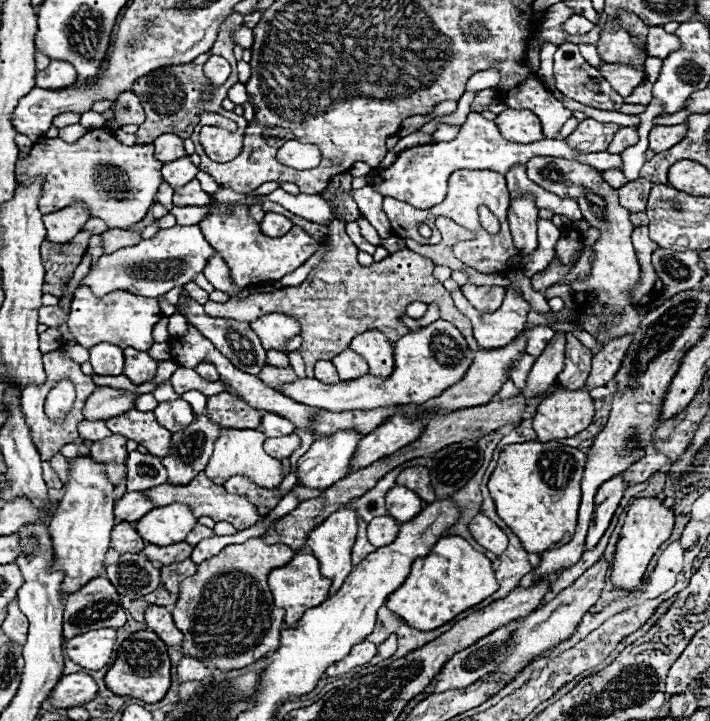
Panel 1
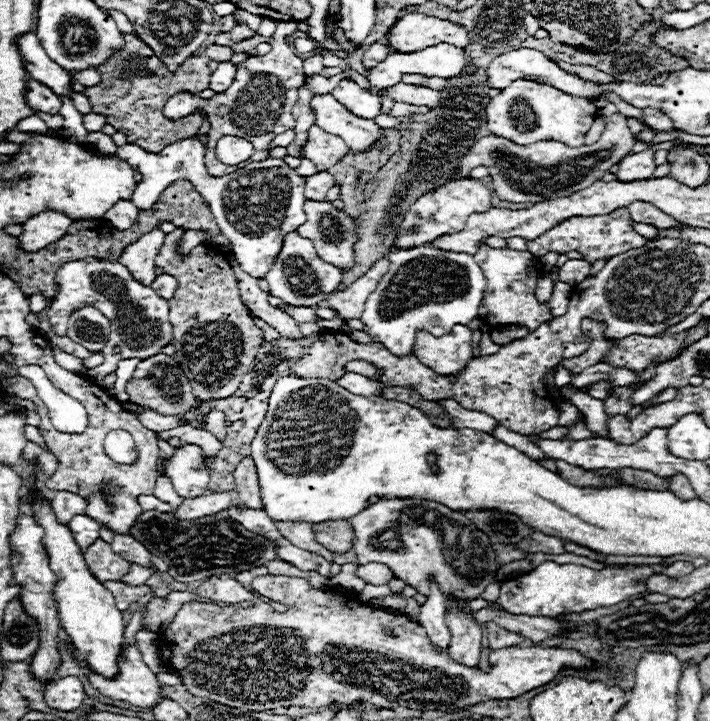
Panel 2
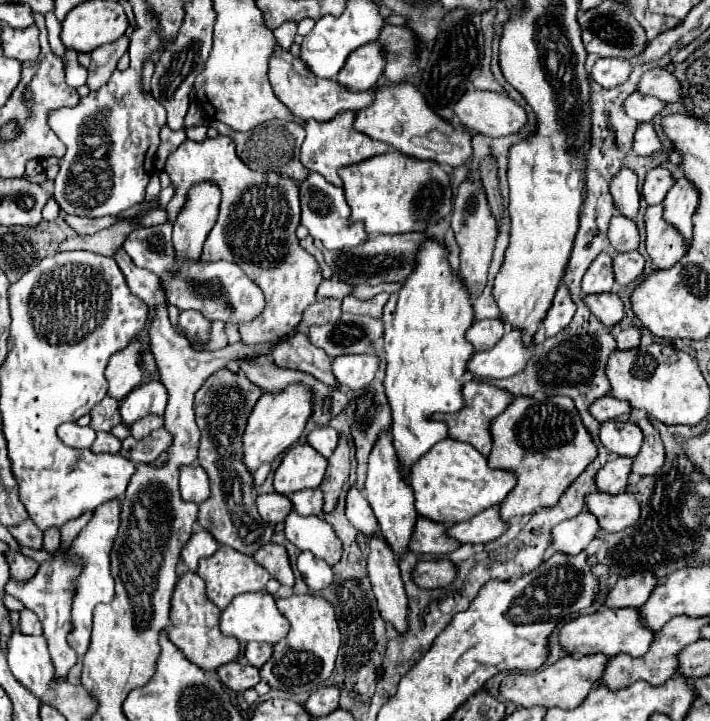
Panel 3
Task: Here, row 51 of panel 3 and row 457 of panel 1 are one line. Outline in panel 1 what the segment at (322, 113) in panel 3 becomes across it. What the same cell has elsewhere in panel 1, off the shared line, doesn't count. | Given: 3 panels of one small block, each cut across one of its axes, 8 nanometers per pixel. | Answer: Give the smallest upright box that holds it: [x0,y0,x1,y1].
[264,434,300,460]

